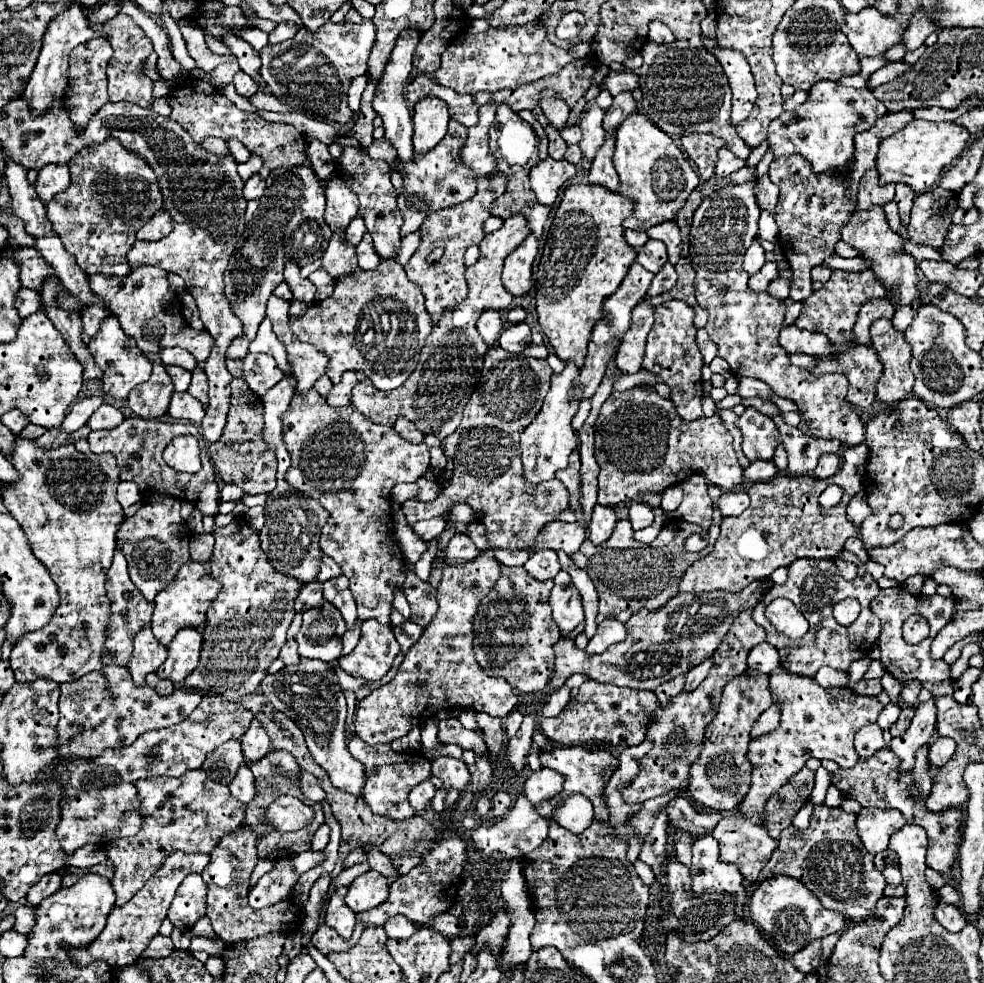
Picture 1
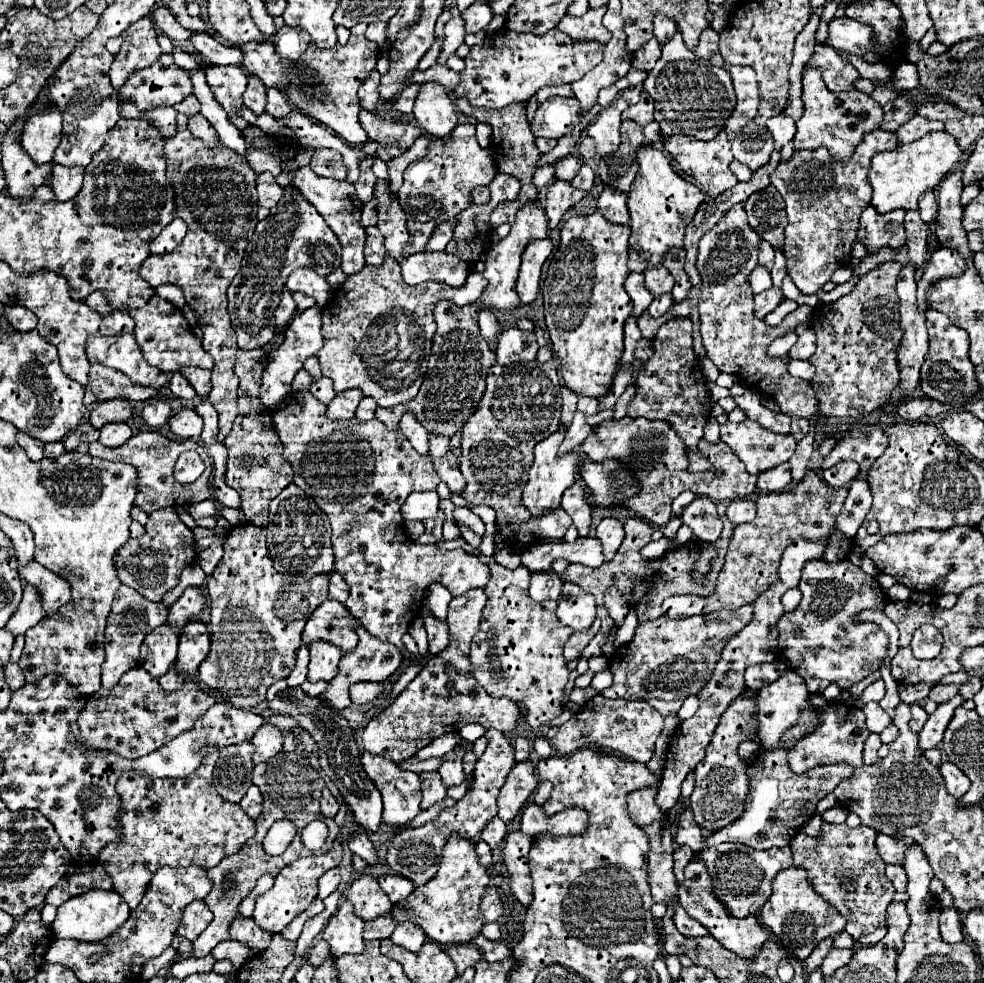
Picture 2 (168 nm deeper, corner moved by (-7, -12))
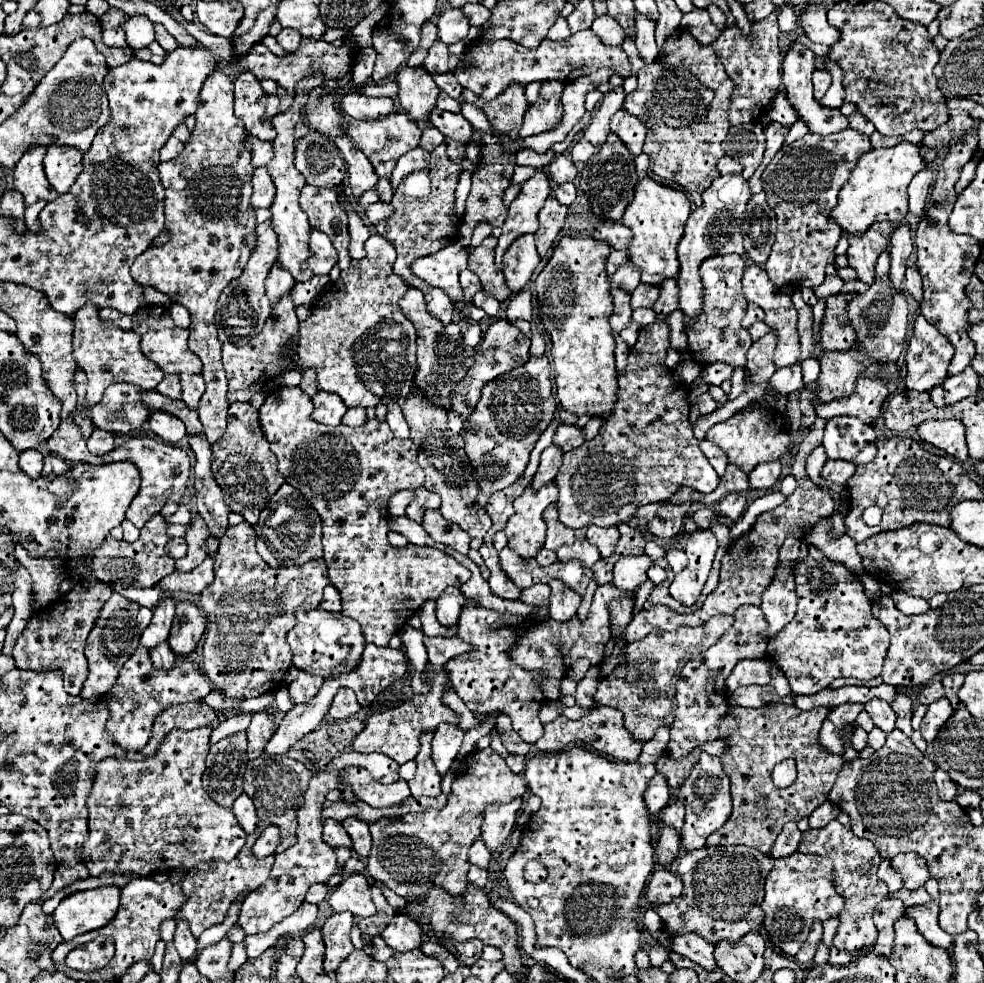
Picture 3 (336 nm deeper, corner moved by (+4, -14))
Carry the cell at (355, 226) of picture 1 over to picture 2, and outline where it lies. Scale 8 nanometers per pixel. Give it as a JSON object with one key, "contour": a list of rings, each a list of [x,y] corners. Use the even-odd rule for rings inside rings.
{"contour":[[[371,198],[371,202],[367,202],[363,206],[363,214],[361,214],[361,222],[363,226],[375,226],[377,224],[377,200]]]}

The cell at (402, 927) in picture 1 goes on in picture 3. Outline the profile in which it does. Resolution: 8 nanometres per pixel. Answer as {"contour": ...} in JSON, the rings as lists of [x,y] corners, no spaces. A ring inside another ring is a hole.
{"contour":[[[396,914],[382,932],[384,942],[398,952],[408,952],[422,944],[422,928],[408,916]]]}

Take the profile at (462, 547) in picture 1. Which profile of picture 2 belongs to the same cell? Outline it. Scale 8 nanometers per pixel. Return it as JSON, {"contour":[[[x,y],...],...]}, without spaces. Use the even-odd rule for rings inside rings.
{"contour":[[[309,390],[291,392],[279,406],[275,406],[273,428],[283,442],[285,460],[293,466],[293,482],[305,490],[331,520],[335,572],[341,574],[351,588],[345,606],[367,632],[403,648],[401,636],[407,632],[411,620],[419,616],[425,592],[433,582],[443,584],[453,596],[485,586],[489,580],[489,568],[475,556],[463,550],[441,550],[435,544],[417,546],[405,534],[399,510],[405,498],[415,490],[435,490],[441,480],[433,470],[431,458],[417,454],[401,430],[389,430],[377,418],[369,422],[361,422],[357,418],[329,420],[325,416],[325,404]]]}

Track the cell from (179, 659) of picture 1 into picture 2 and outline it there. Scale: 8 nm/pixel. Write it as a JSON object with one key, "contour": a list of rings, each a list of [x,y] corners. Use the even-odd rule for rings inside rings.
{"contour":[[[187,622],[179,636],[179,654],[177,654],[177,672],[187,678],[193,678],[199,670],[199,664],[209,652],[209,632],[203,622]]]}

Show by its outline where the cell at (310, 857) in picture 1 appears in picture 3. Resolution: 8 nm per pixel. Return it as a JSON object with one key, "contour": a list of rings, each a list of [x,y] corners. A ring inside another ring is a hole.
{"contour":[[[313,884],[310,886],[310,890],[308,890],[306,902],[318,906],[318,904],[326,898],[326,894],[328,894],[328,886],[326,886],[326,884]]]}

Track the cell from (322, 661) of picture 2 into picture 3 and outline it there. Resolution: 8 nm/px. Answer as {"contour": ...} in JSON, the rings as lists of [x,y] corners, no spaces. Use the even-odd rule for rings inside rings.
{"contour":[[[298,672],[298,678],[288,686],[290,690],[290,698],[300,704],[300,702],[308,702],[312,696],[318,694],[320,686],[322,686],[324,678],[312,672]]]}

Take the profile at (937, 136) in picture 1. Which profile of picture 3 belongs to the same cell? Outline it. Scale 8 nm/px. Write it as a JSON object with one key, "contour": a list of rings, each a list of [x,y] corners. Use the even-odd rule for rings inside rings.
{"contour":[[[900,142],[894,148],[866,152],[858,160],[858,166],[854,168],[850,180],[842,186],[838,194],[838,204],[832,210],[832,218],[842,226],[842,230],[854,234],[862,234],[870,228],[870,224],[882,220],[892,220],[900,224],[908,214],[906,188],[910,180],[926,166],[928,164],[920,154],[920,146],[910,142]]]}

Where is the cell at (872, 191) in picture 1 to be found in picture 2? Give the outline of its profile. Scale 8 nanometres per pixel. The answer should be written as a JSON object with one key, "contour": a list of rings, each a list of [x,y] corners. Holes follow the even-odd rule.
{"contour":[[[873,206],[859,218],[857,240],[867,248],[867,254],[877,254],[881,248],[899,248],[905,244],[905,210],[893,210],[889,214],[873,212]]]}

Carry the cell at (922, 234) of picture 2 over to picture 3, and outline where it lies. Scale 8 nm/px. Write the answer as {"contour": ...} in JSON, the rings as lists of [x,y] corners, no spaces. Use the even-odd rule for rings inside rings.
{"contour":[[[914,268],[906,270],[906,290],[910,292],[910,296],[914,296],[916,300],[922,300],[922,282],[920,282],[920,274]]]}

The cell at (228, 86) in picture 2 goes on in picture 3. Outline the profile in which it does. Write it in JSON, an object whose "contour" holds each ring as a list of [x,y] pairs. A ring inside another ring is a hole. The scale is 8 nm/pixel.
{"contour":[[[214,70],[200,92],[202,106],[198,106],[196,126],[190,132],[190,140],[184,144],[184,150],[170,162],[160,162],[160,180],[166,188],[166,228],[170,228],[170,240],[160,248],[148,248],[142,252],[132,264],[132,278],[140,286],[152,286],[172,298],[172,302],[182,304],[190,312],[190,350],[202,360],[202,376],[206,380],[206,392],[198,404],[198,414],[204,424],[204,434],[210,444],[222,438],[226,424],[228,424],[228,380],[220,362],[220,348],[222,342],[218,340],[218,330],[214,324],[216,314],[216,300],[226,284],[240,276],[242,268],[246,266],[252,248],[256,246],[256,216],[250,204],[252,194],[252,164],[250,164],[250,148],[244,146],[244,138],[248,136],[242,120],[234,114],[232,106],[232,92],[234,82],[220,70]]]}

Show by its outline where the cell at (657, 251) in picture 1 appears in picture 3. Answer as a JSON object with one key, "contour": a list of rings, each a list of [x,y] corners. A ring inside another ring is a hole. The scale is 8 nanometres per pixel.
{"contour":[[[638,284],[638,288],[632,292],[632,308],[652,308],[652,304],[658,300],[658,294],[660,294],[660,286],[654,286],[654,284]]]}

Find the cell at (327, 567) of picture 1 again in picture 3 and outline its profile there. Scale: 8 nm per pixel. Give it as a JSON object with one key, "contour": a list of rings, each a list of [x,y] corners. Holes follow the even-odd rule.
{"contour":[[[328,584],[324,588],[324,598],[320,602],[320,608],[330,610],[330,612],[340,612],[340,596],[338,596],[338,590],[332,584]]]}

